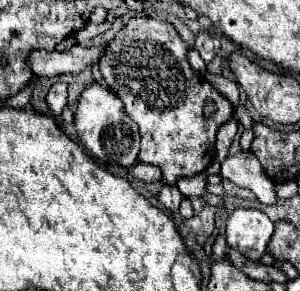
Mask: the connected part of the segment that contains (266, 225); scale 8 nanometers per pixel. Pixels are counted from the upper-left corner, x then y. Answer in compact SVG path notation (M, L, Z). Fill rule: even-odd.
M236 208L226 222L226 242L250 260L260 260L274 234L272 220L256 208Z

